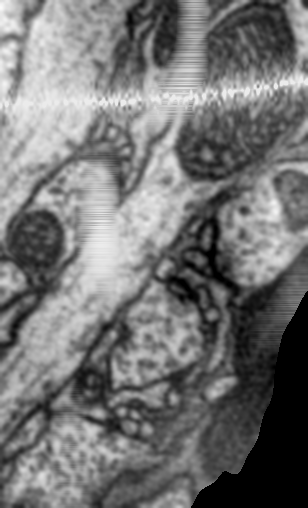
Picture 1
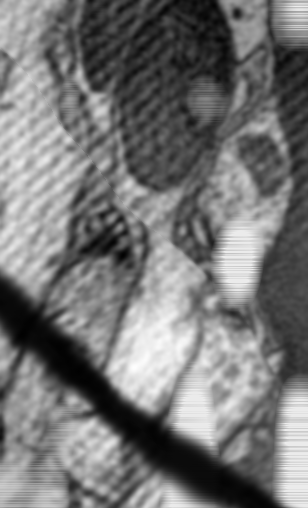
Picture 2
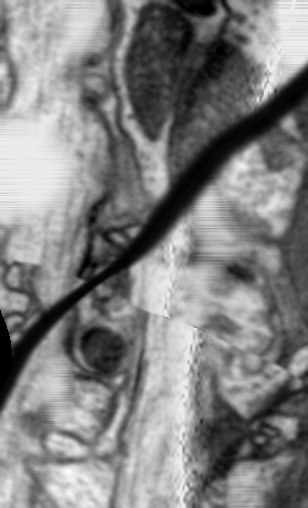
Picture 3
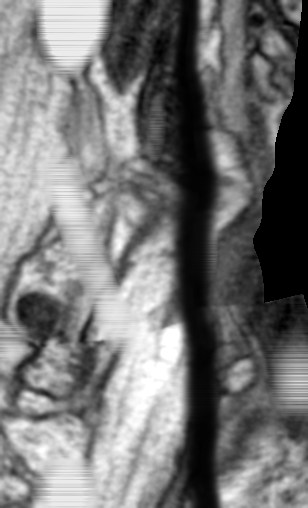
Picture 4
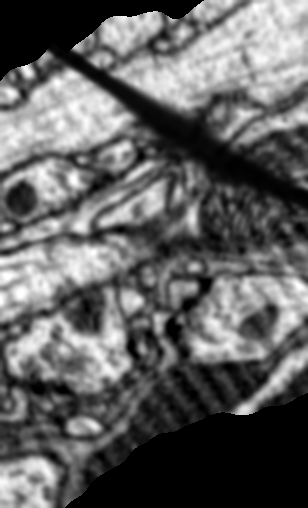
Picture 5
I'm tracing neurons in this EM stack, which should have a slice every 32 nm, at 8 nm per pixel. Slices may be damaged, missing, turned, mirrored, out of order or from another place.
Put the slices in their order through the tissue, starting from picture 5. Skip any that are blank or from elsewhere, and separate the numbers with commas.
5, 4, 3, 2, 1

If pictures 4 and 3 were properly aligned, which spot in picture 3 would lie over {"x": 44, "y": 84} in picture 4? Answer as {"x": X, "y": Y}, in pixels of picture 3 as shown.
{"x": 80, "y": 130}

